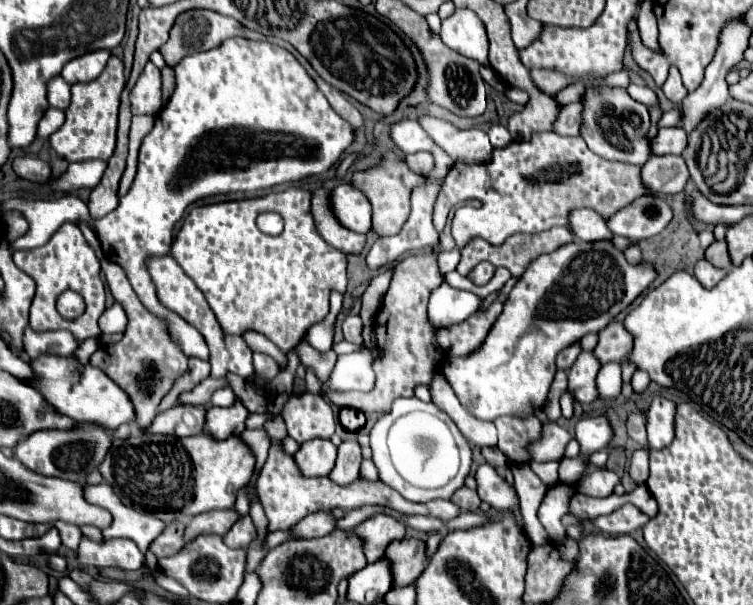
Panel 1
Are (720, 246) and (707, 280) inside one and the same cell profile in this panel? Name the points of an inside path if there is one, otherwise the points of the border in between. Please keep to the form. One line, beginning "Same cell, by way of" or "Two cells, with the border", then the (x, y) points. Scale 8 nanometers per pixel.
Two cells, with the border (704, 258), (707, 261), (709, 261), (711, 265), (714, 265), (719, 269), (728, 270)

